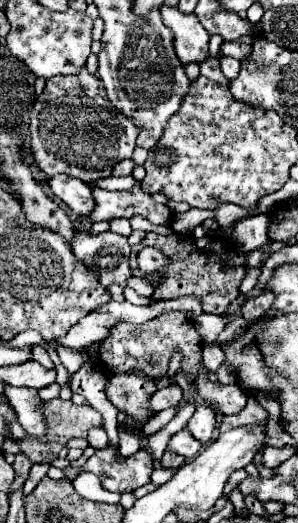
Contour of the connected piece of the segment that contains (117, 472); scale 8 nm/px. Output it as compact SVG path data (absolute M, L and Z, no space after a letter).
M108 445L108 449L96 451L80 469L66 467L64 473L68 479L74 479L82 471L92 471L102 481L102 487L116 493L134 491L146 483L150 483L152 473L152 457L146 449L140 449L126 461L116 461L116 449Z

